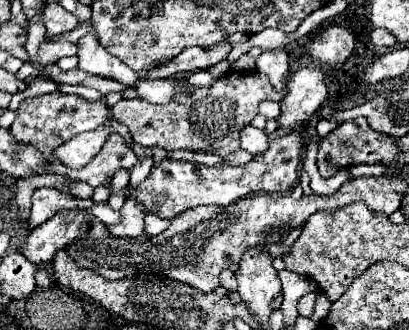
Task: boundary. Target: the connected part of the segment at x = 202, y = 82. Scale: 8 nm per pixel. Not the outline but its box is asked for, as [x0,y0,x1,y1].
[185,70,217,88]

